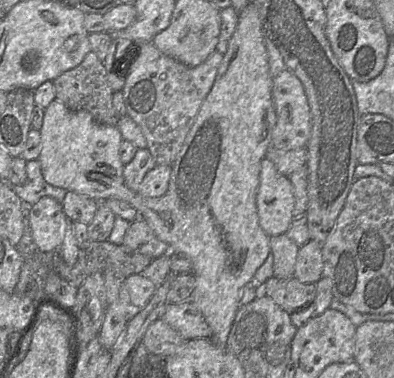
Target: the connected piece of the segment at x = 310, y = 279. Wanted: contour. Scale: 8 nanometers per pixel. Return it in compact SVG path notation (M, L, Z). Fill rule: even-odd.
M309 240L299 247L294 277L301 283L316 283L322 276L322 244Z

